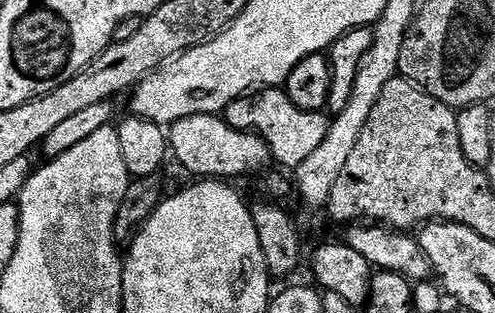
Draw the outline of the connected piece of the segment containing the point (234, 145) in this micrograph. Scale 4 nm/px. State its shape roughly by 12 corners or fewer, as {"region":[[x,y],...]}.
{"region":[[214,114],[169,128],[169,150],[203,180],[272,165],[260,134]]}

